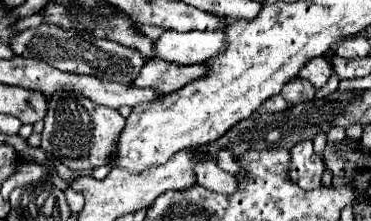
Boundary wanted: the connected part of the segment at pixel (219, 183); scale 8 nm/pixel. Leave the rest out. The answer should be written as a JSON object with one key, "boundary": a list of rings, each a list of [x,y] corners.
{"boundary":[[[205,159],[205,163],[197,163],[197,183],[223,195],[233,195],[239,189],[237,177],[219,169],[215,163],[209,163],[209,159]]]}

